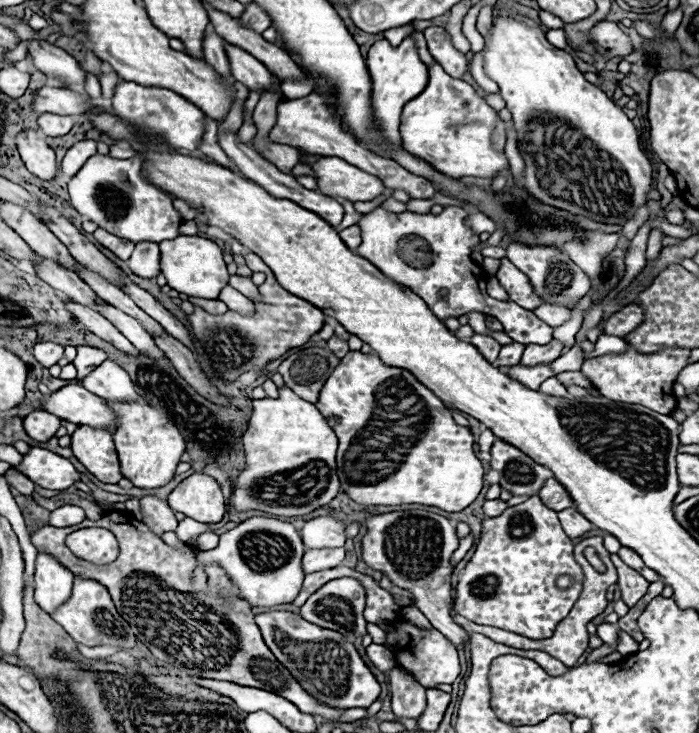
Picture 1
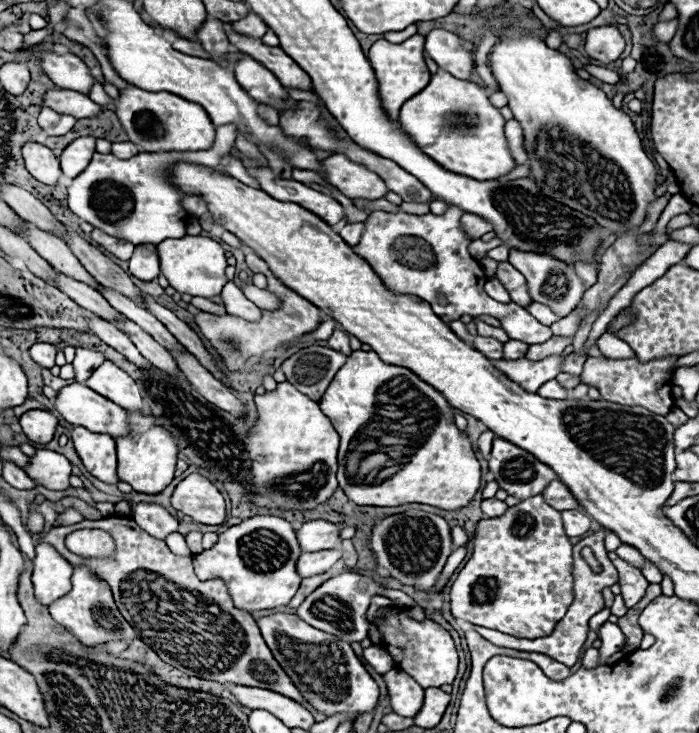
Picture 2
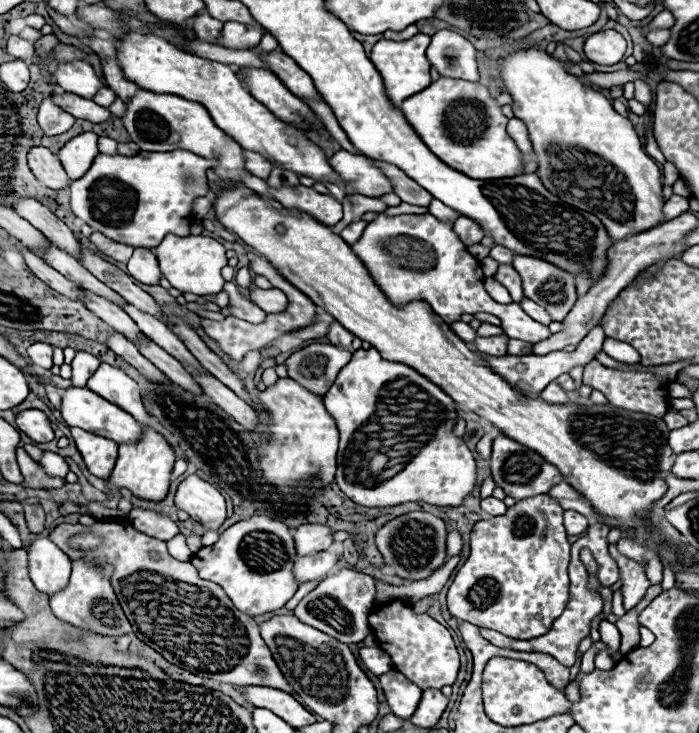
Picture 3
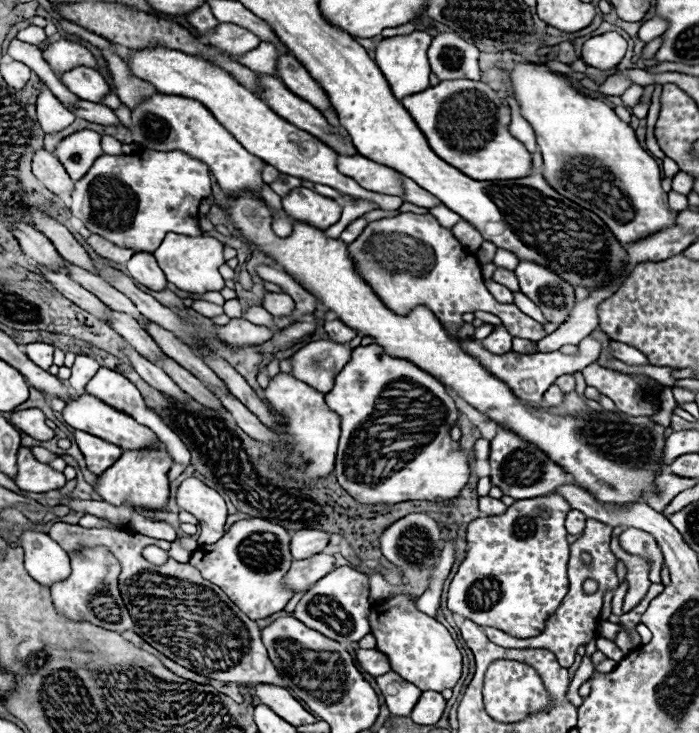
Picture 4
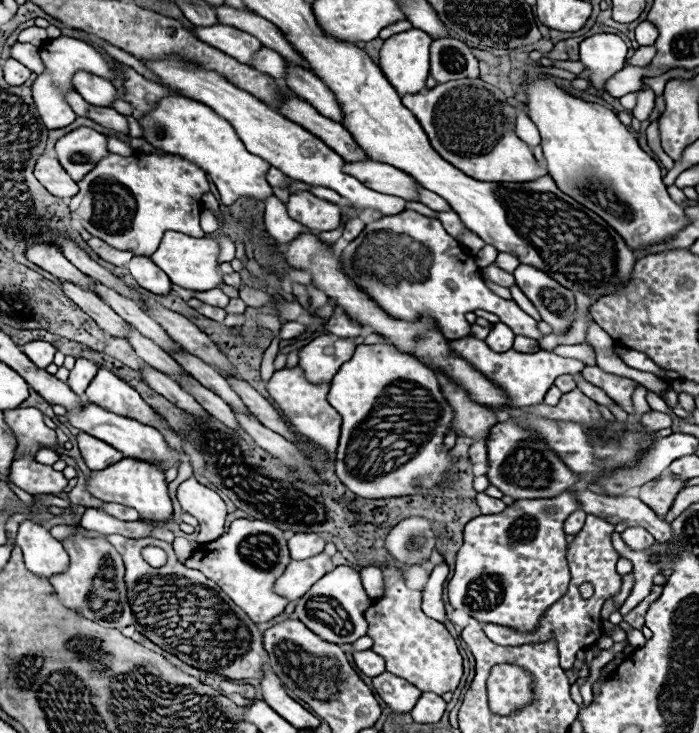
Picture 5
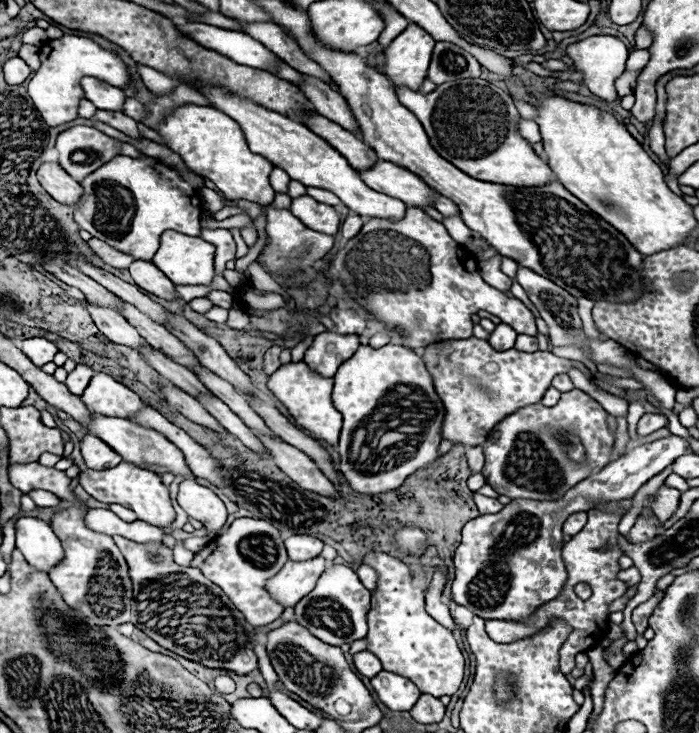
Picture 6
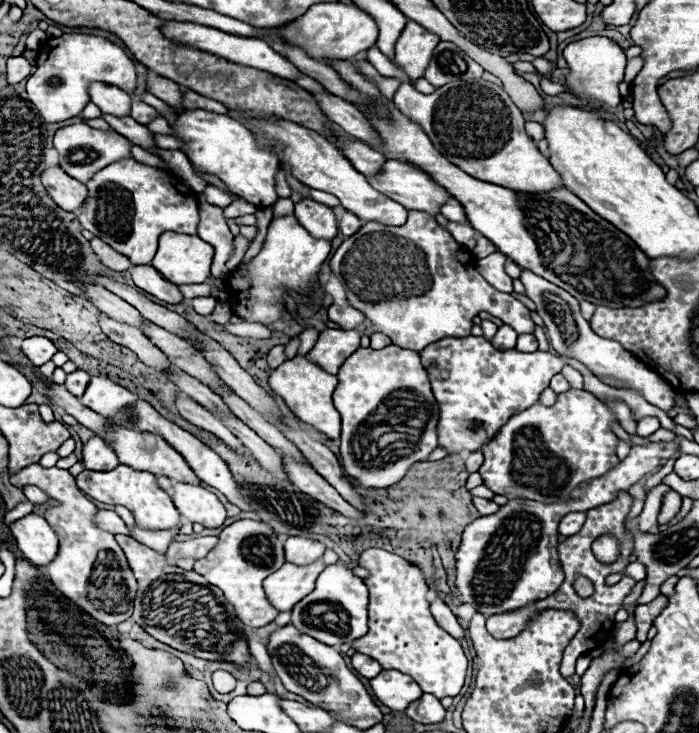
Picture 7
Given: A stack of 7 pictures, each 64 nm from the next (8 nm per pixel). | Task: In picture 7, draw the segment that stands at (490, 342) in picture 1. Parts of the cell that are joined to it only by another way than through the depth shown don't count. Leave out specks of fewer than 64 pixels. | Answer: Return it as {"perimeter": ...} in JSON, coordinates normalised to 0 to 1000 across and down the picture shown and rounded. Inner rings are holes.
{"perimeter":[[[718,442],[718,445],[712,447],[712,453],[710,453],[710,458],[704,461],[704,469],[707,469],[712,477],[730,477],[730,475],[738,472],[738,461],[741,461],[741,456],[738,456],[730,445]]]}

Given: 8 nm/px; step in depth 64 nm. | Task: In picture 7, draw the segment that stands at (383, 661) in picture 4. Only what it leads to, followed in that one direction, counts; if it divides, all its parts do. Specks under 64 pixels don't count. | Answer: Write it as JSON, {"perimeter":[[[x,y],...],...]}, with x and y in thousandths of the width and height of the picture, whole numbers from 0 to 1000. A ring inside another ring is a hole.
{"perimeter":[[[509,889],[506,895],[504,895],[504,909],[512,914],[512,920],[515,922],[521,922],[521,925],[535,925],[535,922],[541,922],[544,917],[546,917],[546,909],[535,900],[535,898],[526,898],[524,892],[515,892],[515,889]]]}

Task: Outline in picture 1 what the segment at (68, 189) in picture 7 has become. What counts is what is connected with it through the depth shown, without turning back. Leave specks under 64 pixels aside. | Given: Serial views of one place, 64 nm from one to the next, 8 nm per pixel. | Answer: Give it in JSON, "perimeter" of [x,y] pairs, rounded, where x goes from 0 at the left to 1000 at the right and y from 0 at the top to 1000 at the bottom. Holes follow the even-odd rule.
{"perimeter":[[[34,177],[23,186],[23,199],[26,199],[26,207],[37,224],[37,229],[52,237],[54,243],[63,243],[63,246],[72,246],[80,240],[80,213],[77,213],[77,205],[54,188],[52,177]]]}

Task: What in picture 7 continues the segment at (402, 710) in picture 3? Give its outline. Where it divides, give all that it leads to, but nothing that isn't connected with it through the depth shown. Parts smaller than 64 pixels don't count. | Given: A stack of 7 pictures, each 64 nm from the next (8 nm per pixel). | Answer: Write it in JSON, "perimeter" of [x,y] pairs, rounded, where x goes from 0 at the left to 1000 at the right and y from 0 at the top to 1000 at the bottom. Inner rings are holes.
{"perimeter":[[[546,914],[529,928],[529,936],[538,952],[564,971],[578,971],[584,960],[589,960],[604,947],[601,936],[569,914]]]}

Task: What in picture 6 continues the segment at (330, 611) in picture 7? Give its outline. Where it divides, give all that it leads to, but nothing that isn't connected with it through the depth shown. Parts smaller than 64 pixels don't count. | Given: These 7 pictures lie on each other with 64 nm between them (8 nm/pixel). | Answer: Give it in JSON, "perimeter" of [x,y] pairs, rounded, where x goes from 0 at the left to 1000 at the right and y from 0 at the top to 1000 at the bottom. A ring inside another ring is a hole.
{"perimeter":[[[475,772],[458,789],[443,810],[438,810],[423,827],[423,849],[441,857],[452,870],[469,876],[475,881],[504,879],[515,873],[526,862],[524,838],[529,832],[529,808],[518,799],[512,783],[498,772]]]}

